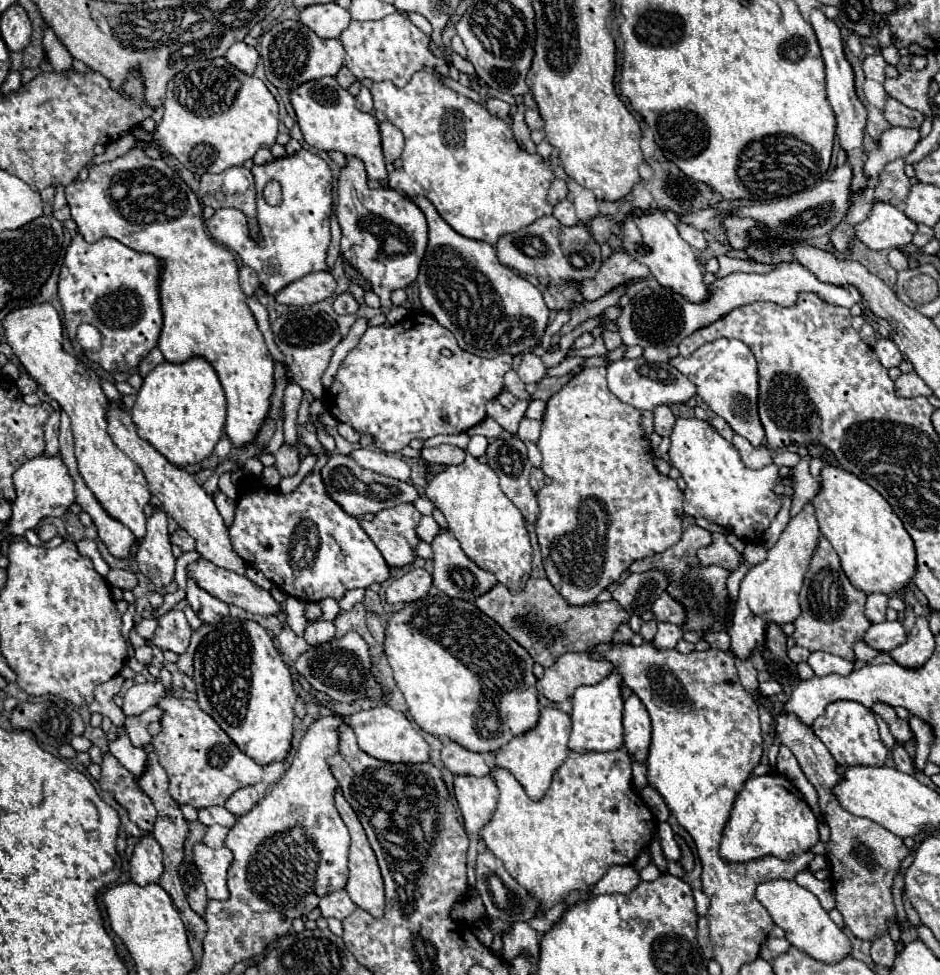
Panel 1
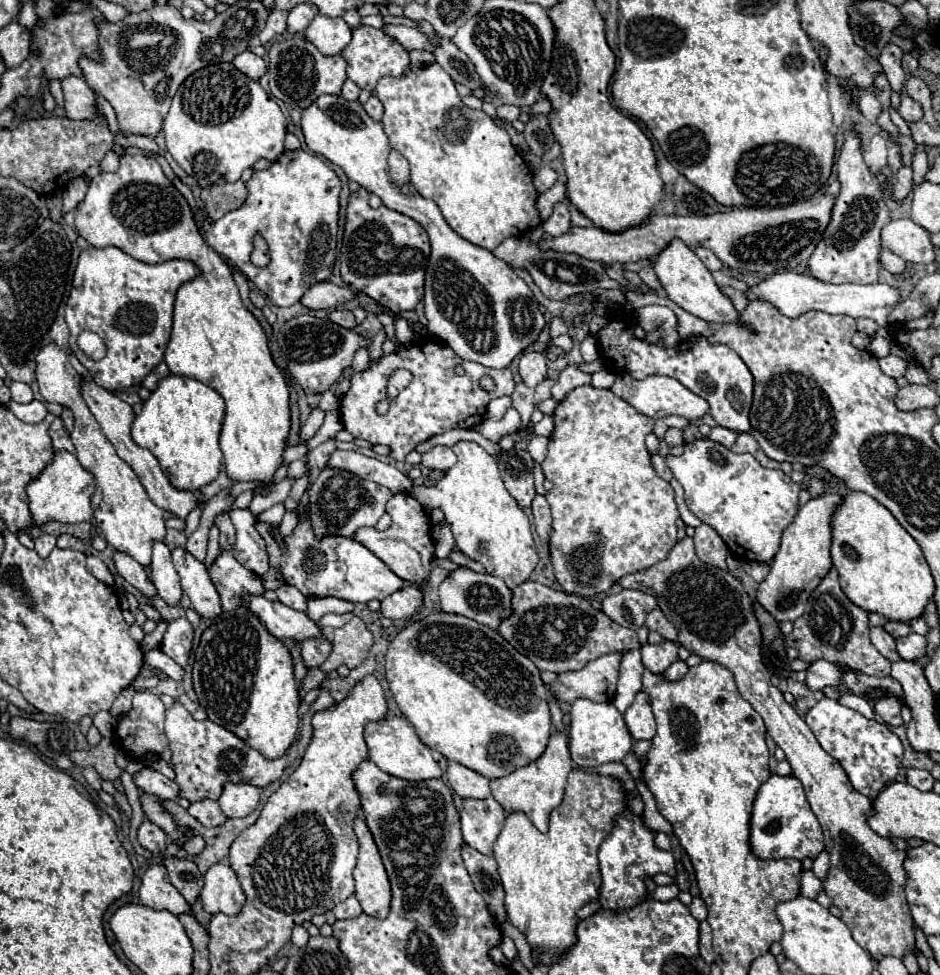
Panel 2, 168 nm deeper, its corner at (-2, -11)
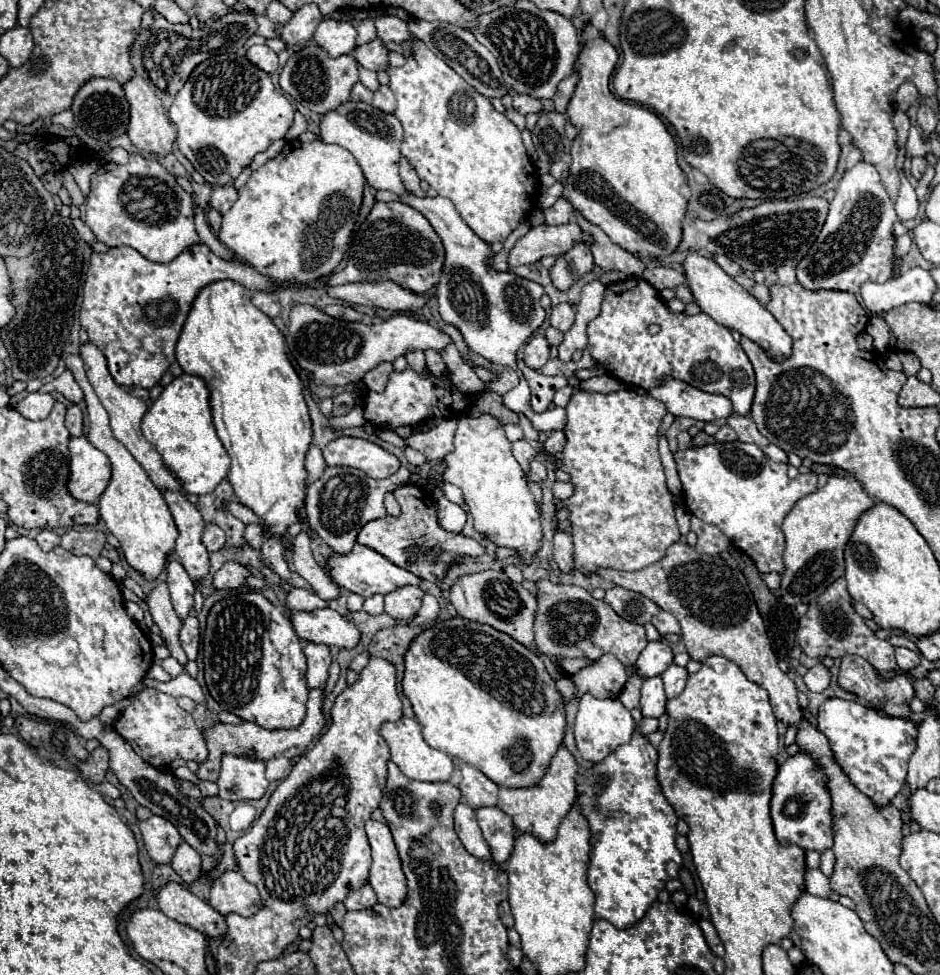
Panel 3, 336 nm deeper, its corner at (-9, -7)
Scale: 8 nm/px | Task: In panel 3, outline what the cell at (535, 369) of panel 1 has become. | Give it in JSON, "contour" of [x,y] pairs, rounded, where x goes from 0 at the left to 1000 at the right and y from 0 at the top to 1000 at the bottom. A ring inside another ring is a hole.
{"contour":[[[574,342],[566,344],[557,356],[557,372],[564,378],[574,378],[583,370],[583,366],[585,366],[585,354],[581,346]]]}

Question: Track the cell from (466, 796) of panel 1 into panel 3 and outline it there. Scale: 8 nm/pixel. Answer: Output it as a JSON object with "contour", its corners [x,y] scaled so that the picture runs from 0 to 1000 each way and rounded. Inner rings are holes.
{"contour":[[[532,828],[506,830],[506,840],[515,854],[517,865],[521,867],[523,883],[528,883],[530,887],[538,885],[545,877],[547,856],[549,856],[545,840]]]}

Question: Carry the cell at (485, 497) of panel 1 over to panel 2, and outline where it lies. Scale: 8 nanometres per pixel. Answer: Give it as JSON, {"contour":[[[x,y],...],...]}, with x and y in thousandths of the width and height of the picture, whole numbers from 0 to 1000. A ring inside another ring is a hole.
{"contour":[[[490,452],[482,458],[486,475],[461,499],[439,499],[437,508],[452,522],[469,522],[480,538],[484,559],[503,575],[510,575],[520,590],[533,592],[541,604],[559,598],[571,579],[571,565],[565,553],[565,538],[550,514],[537,502],[524,467],[507,454]]]}

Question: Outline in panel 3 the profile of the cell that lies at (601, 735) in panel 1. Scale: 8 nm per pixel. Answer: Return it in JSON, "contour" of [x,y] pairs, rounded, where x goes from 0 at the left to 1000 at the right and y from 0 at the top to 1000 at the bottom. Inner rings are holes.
{"contour":[[[619,713],[615,723],[615,733],[611,739],[611,756],[613,764],[623,781],[636,783],[640,781],[651,768],[668,762],[674,752],[674,737],[670,729],[660,721],[660,717],[634,717],[630,713]]]}

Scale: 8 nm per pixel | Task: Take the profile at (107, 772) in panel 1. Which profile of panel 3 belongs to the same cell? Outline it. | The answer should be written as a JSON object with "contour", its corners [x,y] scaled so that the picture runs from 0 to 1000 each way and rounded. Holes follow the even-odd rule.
{"contour":[[[162,836],[160,840],[149,844],[149,852],[160,881],[170,887],[181,887],[189,867],[194,865],[189,850],[179,840]]]}

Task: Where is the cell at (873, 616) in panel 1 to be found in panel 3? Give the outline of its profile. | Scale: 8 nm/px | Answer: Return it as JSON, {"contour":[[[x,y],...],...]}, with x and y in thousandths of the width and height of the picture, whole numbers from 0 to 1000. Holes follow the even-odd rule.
{"contour":[[[955,664],[955,666],[953,666],[953,678],[955,678],[955,684],[966,690],[966,688],[970,688],[972,684],[979,682],[979,672],[972,670],[972,668],[968,668],[968,666]]]}

